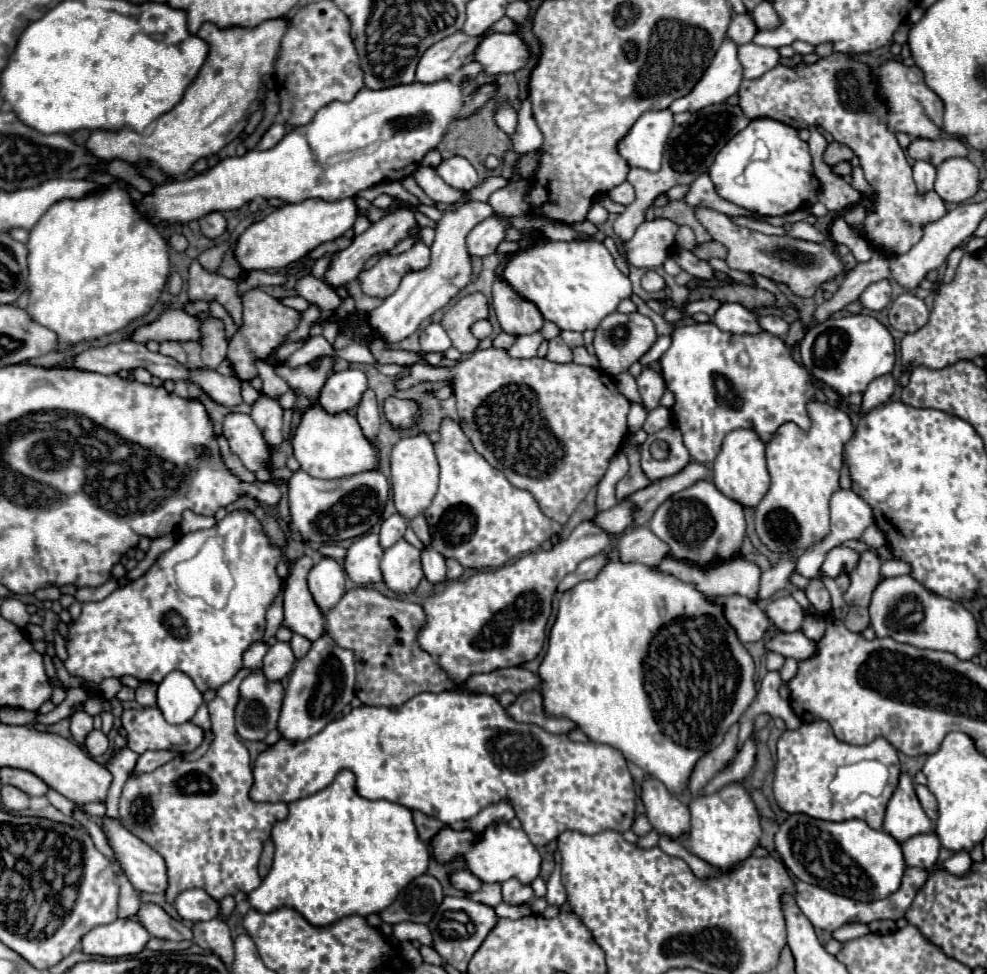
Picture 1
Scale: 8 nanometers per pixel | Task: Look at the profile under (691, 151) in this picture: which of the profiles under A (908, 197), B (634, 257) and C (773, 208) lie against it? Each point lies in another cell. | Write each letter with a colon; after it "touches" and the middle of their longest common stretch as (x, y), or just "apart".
A: touches (742, 112)
B: touches (634, 232)
C: touches (725, 144)

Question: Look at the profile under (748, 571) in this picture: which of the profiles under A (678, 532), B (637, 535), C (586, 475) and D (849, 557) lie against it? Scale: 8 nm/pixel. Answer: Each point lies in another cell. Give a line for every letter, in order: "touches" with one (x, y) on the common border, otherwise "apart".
A: touches (701, 566)
B: touches (662, 560)
C: apart
D: apart

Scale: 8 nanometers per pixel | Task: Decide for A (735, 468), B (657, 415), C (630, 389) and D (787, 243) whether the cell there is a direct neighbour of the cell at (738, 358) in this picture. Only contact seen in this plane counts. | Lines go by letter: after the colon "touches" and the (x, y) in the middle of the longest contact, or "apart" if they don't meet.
A: touches (735, 430)
B: touches (670, 415)
C: apart
D: apart

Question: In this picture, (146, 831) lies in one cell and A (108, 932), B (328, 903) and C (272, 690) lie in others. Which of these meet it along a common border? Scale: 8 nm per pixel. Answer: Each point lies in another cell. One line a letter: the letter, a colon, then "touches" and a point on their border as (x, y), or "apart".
A: apart
B: touches (279, 820)
C: touches (236, 707)

